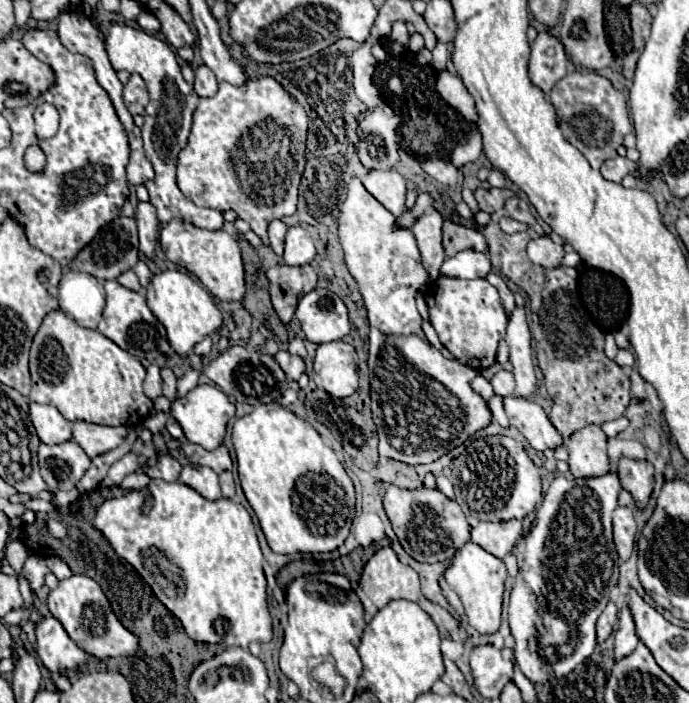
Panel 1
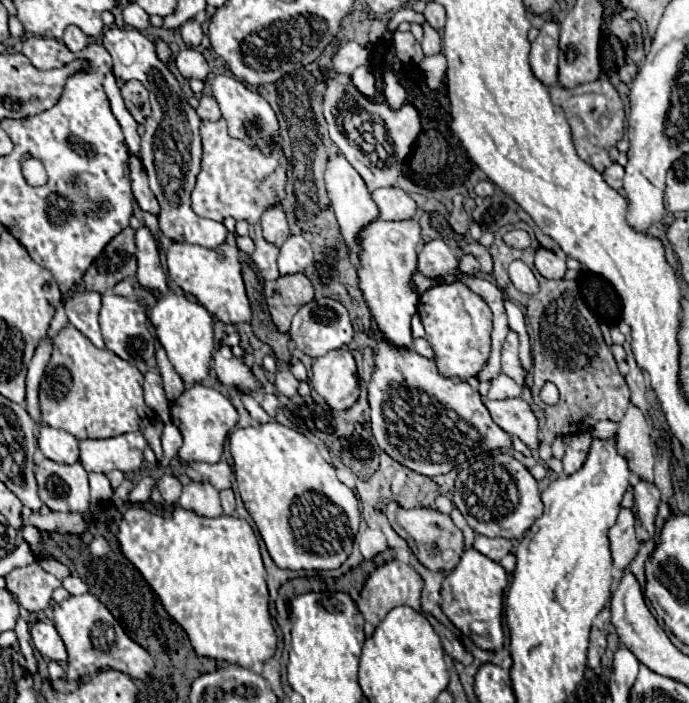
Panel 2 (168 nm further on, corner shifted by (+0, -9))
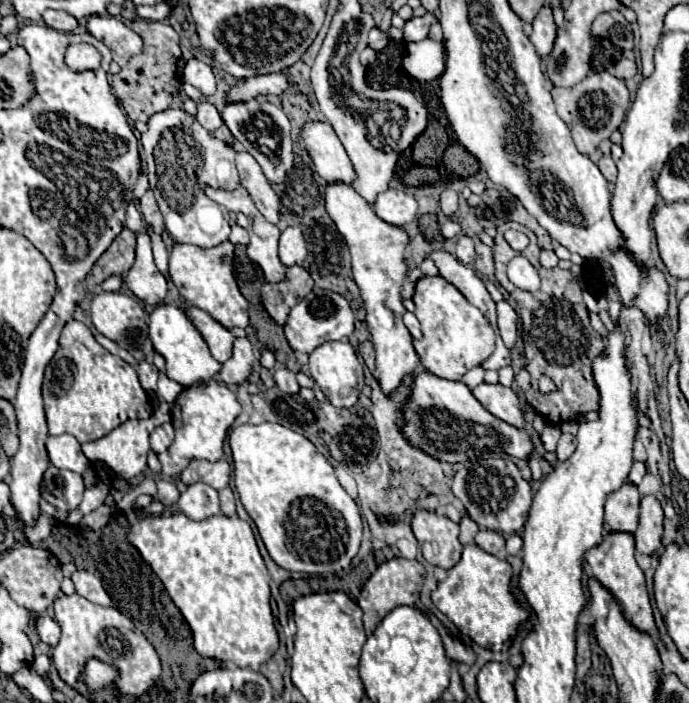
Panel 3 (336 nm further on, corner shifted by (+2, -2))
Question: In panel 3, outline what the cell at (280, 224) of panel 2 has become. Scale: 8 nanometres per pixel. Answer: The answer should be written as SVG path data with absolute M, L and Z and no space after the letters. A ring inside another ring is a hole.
M236 153L236 167L240 171L240 183L248 189L252 201L266 221L278 225L280 221L280 197L276 195L272 183L262 173L262 167L250 153Z

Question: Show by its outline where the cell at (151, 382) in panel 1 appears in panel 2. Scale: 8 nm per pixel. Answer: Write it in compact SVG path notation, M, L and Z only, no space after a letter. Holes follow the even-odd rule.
M156 372L144 374L144 400L160 416L162 422L170 422L170 402L162 390L162 378Z

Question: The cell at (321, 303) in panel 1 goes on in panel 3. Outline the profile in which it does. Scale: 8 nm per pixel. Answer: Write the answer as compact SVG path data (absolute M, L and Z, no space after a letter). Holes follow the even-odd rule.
M324 289L310 291L298 305L294 305L284 325L284 333L290 347L302 353L312 353L316 347L328 341L346 339L348 335L352 335L352 331L354 331L354 313L348 301L342 295L334 291L324 291Z

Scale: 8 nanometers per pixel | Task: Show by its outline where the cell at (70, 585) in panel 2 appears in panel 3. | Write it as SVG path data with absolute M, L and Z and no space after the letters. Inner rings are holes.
M76 571L72 575L72 581L74 581L74 587L76 587L78 595L82 595L88 601L98 603L98 605L112 605L108 593L102 587L102 581L94 573L90 573L90 571Z

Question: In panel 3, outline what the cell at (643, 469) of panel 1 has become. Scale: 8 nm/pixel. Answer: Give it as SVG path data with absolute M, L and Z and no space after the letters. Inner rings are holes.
M654 495L642 497L640 499L640 523L634 533L636 549L642 555L652 555L660 547L662 521L664 521L664 513L660 507L660 501Z

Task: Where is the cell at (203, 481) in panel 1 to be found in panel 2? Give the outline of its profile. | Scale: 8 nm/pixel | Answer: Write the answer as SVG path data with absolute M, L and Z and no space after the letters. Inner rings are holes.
M190 482L188 486L184 486L184 492L174 504L174 508L192 510L194 514L206 516L206 518L222 516L218 490L208 482Z

